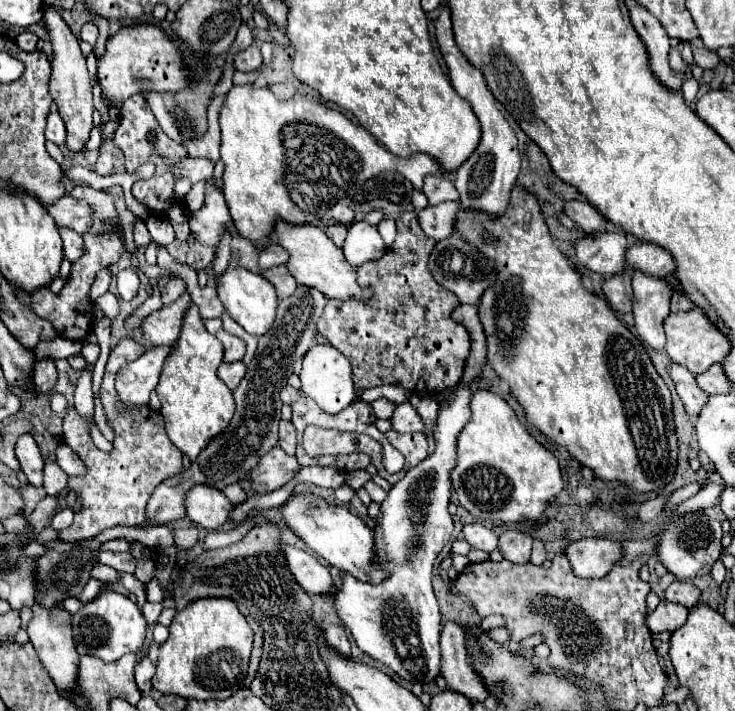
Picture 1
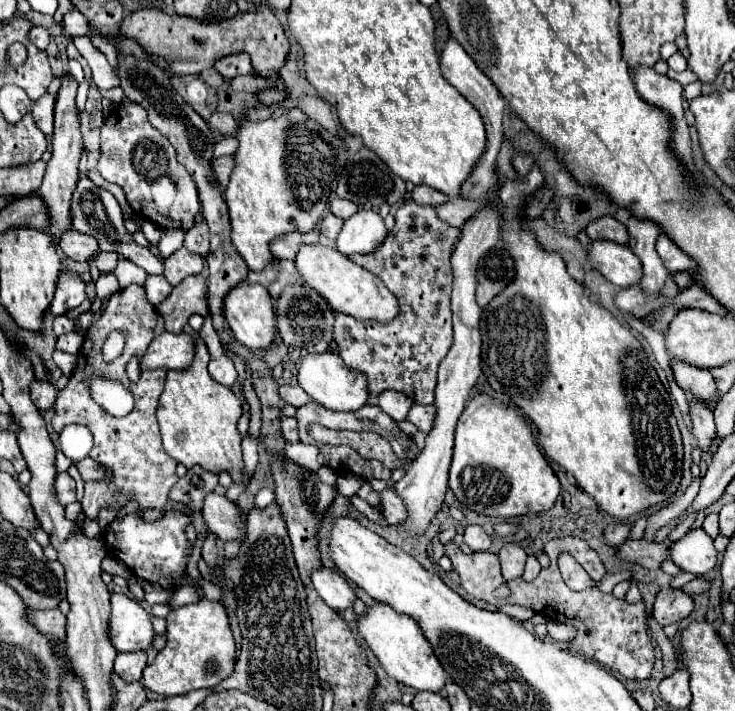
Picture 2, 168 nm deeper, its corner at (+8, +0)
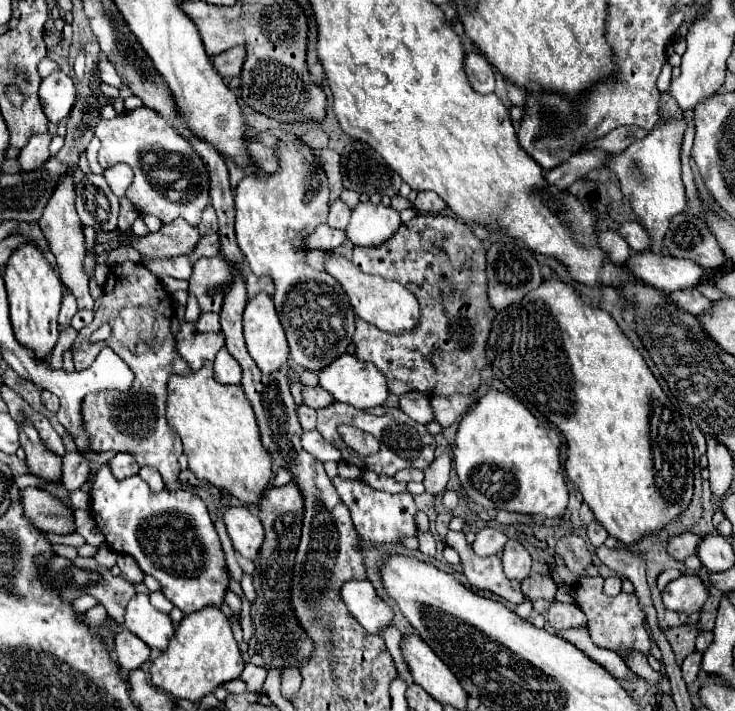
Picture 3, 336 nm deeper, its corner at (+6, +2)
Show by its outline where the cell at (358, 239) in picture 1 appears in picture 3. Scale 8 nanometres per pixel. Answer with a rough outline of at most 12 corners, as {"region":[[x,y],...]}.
{"region":[[361,201],[351,215],[347,237],[377,247],[399,229],[389,205]]}

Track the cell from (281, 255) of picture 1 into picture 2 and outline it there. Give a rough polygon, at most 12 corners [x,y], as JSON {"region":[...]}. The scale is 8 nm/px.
{"region":[[319,231],[285,233],[271,241],[277,259],[293,261],[299,245],[319,243]]}

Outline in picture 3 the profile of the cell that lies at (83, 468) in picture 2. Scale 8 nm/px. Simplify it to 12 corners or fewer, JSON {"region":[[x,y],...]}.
{"region":[[117,453],[111,469],[117,479],[139,473],[137,461],[129,453]]}

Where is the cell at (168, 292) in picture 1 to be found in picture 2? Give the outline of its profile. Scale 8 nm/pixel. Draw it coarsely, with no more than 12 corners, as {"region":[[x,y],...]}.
{"region":[[179,249],[163,261],[165,279],[175,287],[205,267],[201,255]]}

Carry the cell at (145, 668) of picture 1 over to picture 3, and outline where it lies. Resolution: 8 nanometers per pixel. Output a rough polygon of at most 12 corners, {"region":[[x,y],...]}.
{"region":[[119,629],[115,653],[123,671],[149,659],[151,649],[137,635]]}

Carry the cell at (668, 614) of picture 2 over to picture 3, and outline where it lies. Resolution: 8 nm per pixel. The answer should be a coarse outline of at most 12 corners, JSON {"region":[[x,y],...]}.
{"region":[[681,575],[663,591],[671,611],[701,611],[709,591],[699,575]]}

